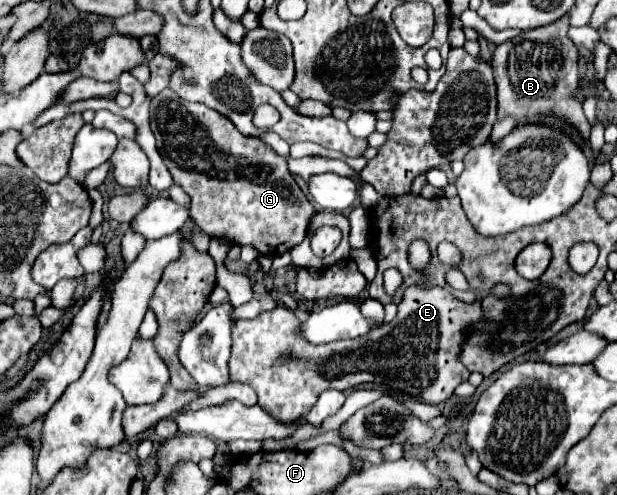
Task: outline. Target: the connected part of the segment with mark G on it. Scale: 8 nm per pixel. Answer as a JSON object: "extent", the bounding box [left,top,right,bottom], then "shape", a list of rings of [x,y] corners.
{"extent":[150,91,314,255],"shape":[[[174,91],[152,97],[150,127],[174,183],[192,199],[194,223],[210,237],[252,245],[262,255],[286,253],[306,237],[314,207],[296,185],[286,159],[274,149],[242,135],[214,109],[182,101]]]}

